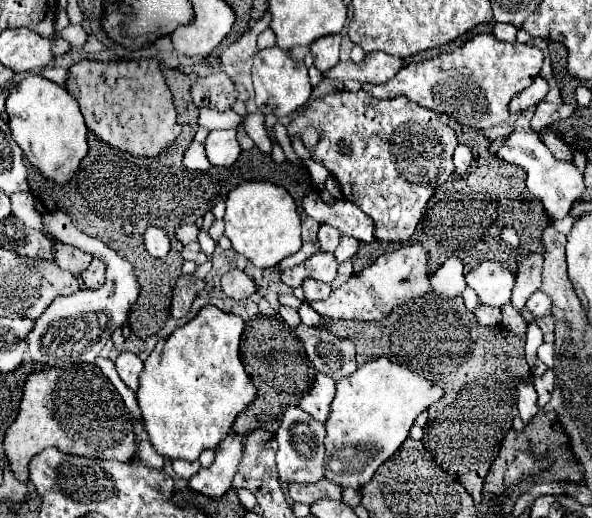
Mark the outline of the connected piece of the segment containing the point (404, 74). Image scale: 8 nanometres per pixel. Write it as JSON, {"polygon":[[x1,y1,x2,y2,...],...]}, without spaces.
{"polygon":[[478,34,454,52,440,54,428,62,408,64,400,68,400,72,392,80,378,86,362,84,362,90,382,100,406,96,422,108,454,118,464,126,478,128,478,114,480,118,484,116,486,120,496,120,494,124,504,118,502,108,510,104,514,94,520,94,534,82,542,68,542,62,544,54,536,46,526,46,518,42,510,44,498,40,494,34]]}

